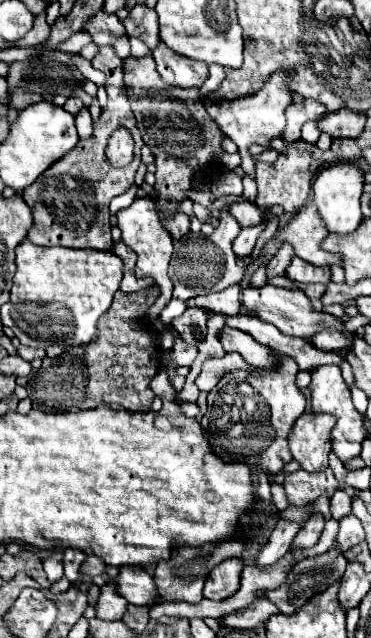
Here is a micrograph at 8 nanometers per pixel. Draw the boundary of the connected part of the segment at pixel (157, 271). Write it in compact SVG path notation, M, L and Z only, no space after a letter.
M144 197L144 199L136 199L130 207L122 209L116 213L118 217L118 227L122 231L122 241L136 251L138 261L136 261L136 275L138 277L152 277L158 285L160 285L160 297L156 299L156 305L148 311L148 321L154 321L158 317L158 313L164 309L164 305L170 301L172 297L172 281L168 277L168 261L172 257L172 235L162 227L162 221L156 213L156 205L152 201L152 197Z

